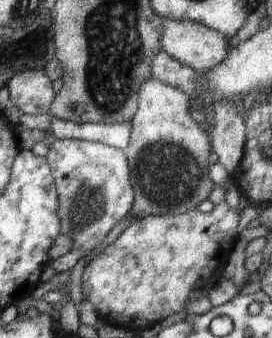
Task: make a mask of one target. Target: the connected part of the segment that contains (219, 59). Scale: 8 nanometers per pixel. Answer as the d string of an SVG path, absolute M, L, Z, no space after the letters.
M165 20L163 50L196 72L208 72L224 62L233 41L221 32L189 20Z

